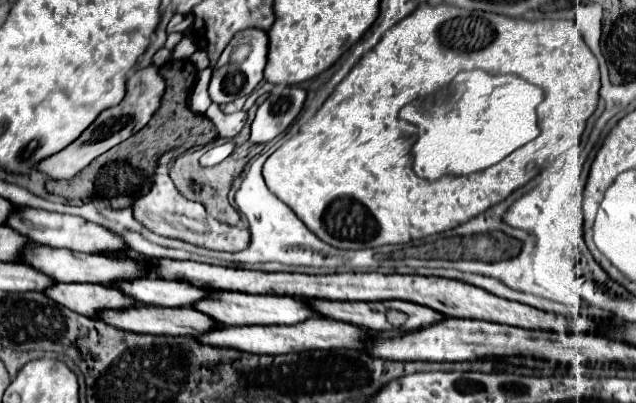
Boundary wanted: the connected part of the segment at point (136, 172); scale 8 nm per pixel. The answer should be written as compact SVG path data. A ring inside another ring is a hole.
M169 61L161 67L161 75L167 81L167 89L161 101L161 109L153 115L153 119L133 137L123 141L121 145L109 149L105 155L97 157L85 171L81 171L71 181L47 181L47 191L61 195L65 199L103 199L113 209L131 207L137 197L145 195L151 187L153 173L157 167L159 157L171 149L191 149L197 145L207 145L209 139L217 139L215 125L205 117L197 115L189 109L187 99L189 91L193 89L193 81L197 69L193 63L183 61ZM205 139L205 141L203 141Z

